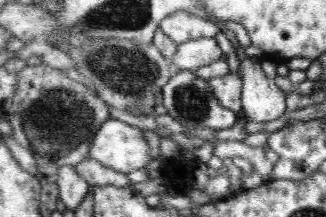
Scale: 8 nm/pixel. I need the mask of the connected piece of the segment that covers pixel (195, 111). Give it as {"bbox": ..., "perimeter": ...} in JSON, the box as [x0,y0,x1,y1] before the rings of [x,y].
{"bbox":[162,70,240,130],"perimeter":[[[182,70],[172,76],[162,88],[162,104],[167,114],[173,116],[181,126],[195,130],[195,128],[212,128],[223,130],[231,128],[240,114],[221,105],[212,95],[207,81],[197,77],[194,71]]]}

